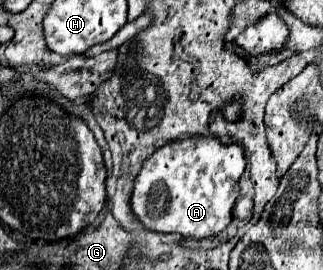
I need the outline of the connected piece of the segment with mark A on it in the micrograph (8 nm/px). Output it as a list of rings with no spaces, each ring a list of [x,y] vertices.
[[[195,137],[165,143],[147,157],[135,175],[131,207],[139,221],[157,233],[203,239],[221,233],[231,221],[231,209],[239,195],[239,177],[245,157],[239,145],[221,145],[215,137]]]

